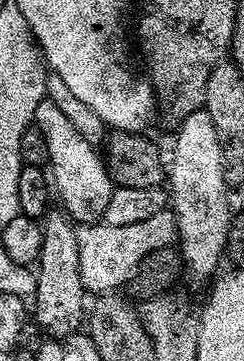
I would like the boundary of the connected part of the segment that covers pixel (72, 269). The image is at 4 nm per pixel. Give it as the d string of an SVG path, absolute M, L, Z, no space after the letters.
M52 208L42 218L42 236L36 261L37 288L32 297L32 318L47 337L62 339L77 333L81 320L83 323L86 316L86 291L79 272L78 234L73 221L61 209Z

